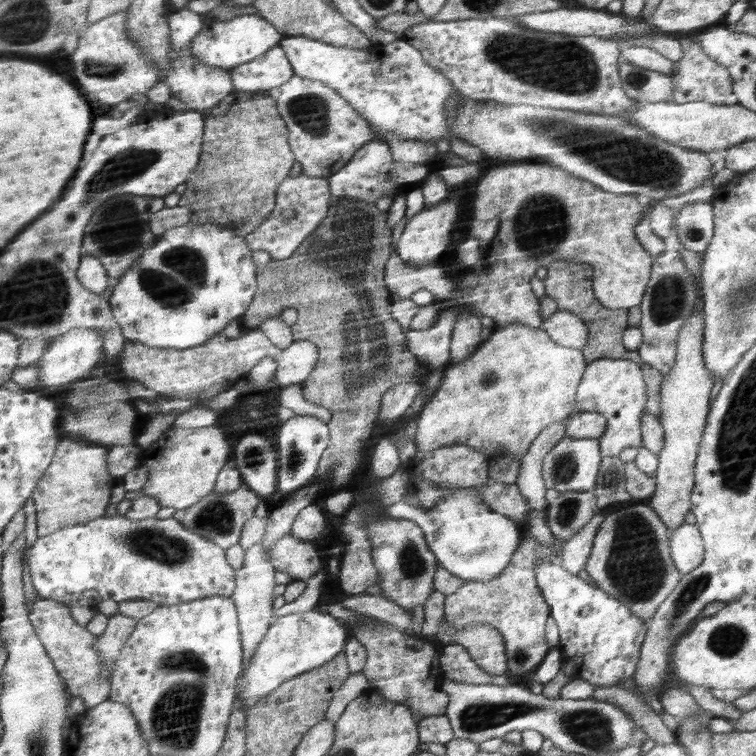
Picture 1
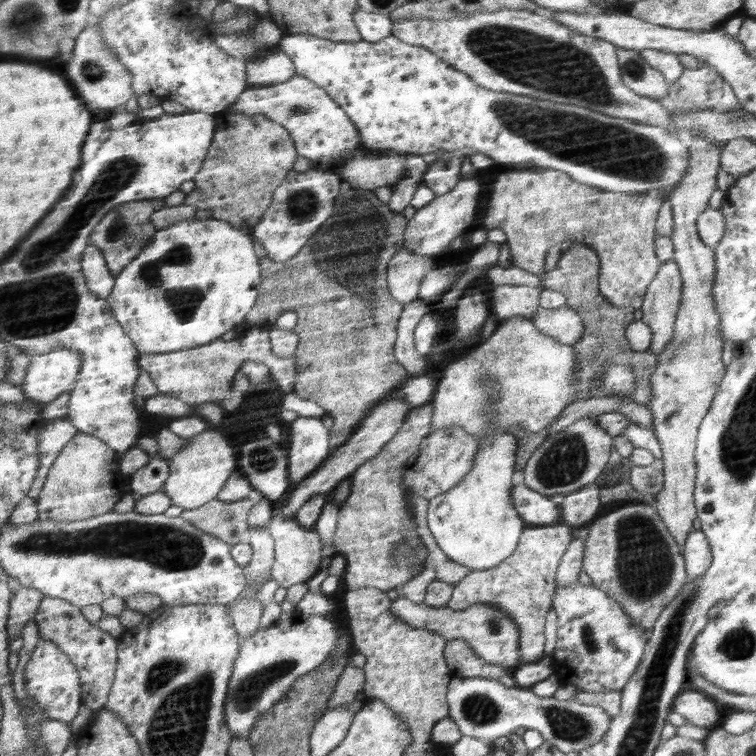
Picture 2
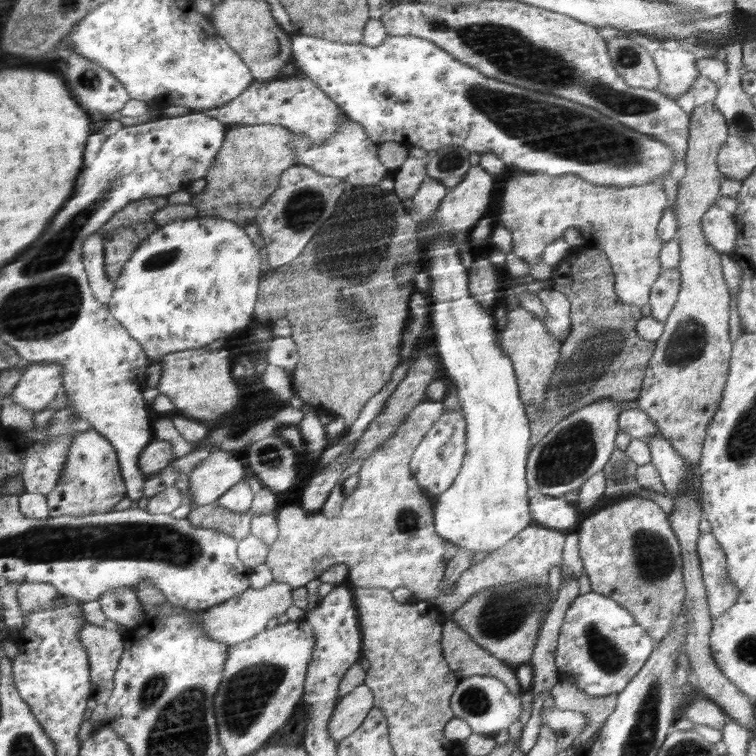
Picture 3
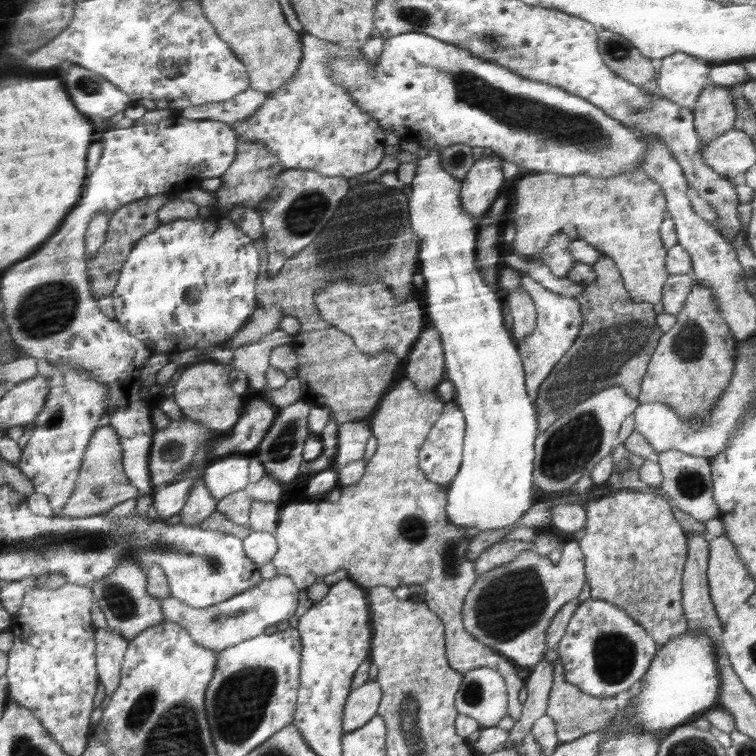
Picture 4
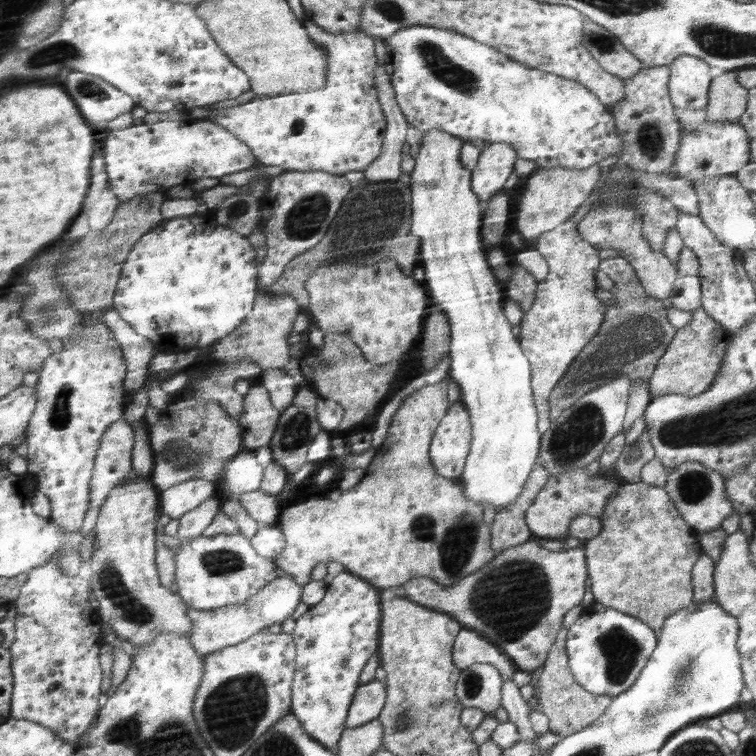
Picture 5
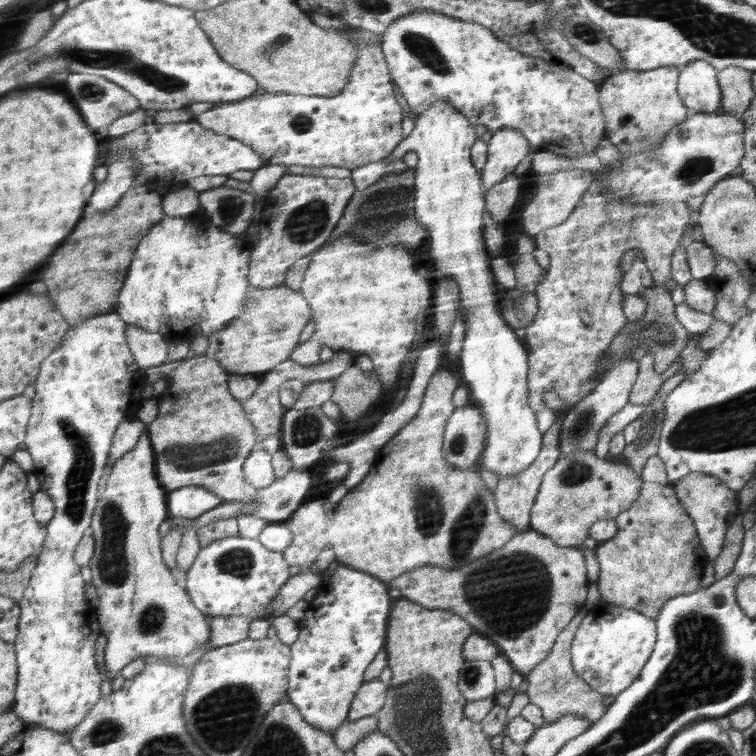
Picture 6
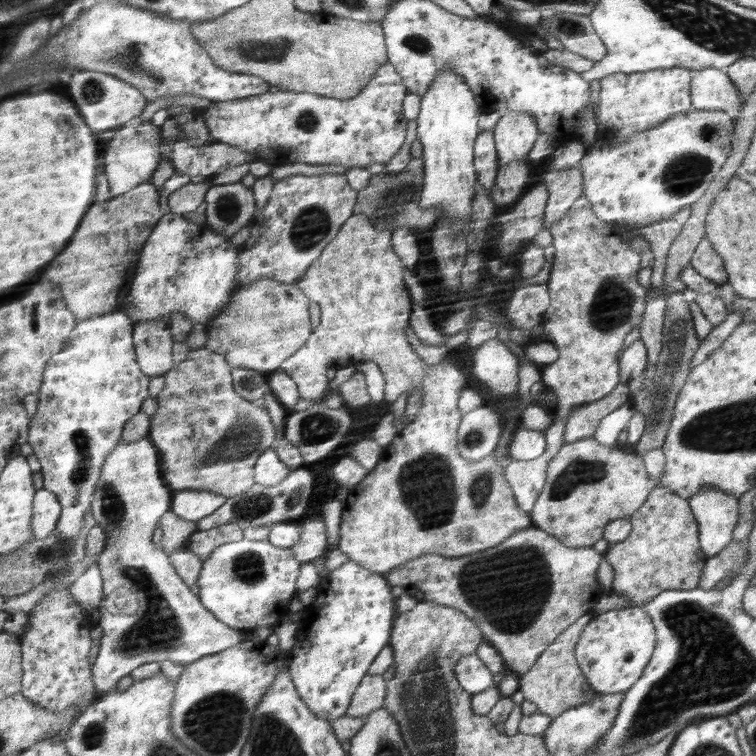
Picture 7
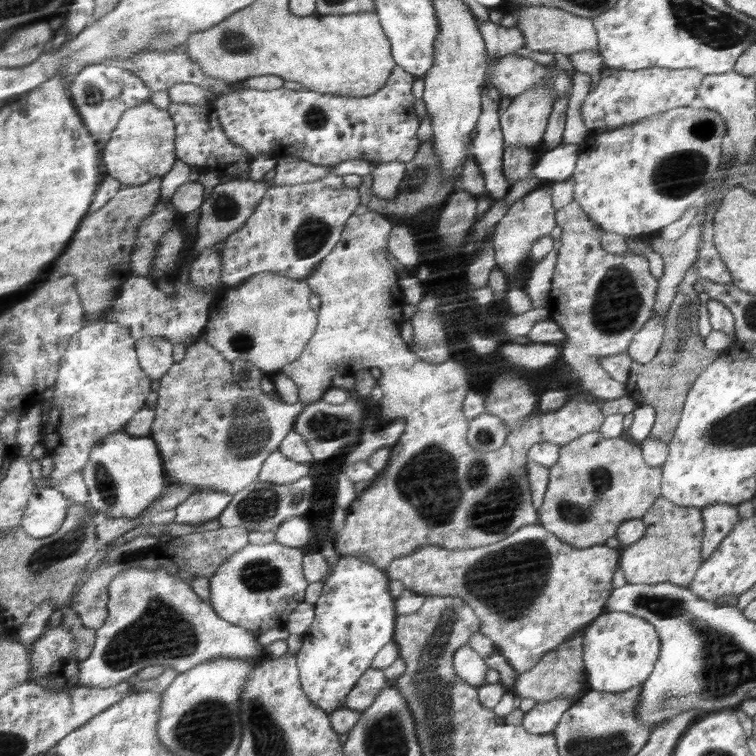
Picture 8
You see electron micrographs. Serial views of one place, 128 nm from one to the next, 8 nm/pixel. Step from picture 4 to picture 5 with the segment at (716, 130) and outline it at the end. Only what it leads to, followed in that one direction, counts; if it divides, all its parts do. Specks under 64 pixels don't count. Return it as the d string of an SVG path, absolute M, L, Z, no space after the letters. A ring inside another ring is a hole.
M734 71L722 73L712 79L705 106L708 123L737 123L748 105L749 89L737 81Z

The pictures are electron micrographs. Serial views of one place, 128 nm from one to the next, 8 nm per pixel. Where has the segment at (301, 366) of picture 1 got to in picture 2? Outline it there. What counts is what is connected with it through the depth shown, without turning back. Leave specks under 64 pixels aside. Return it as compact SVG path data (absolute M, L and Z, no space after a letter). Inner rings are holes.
M252 327L243 339L227 341L218 339L196 349L177 350L175 353L146 354L139 358L141 369L149 372L156 381L161 394L175 396L192 405L193 409L204 402L219 401L225 412L238 408L238 370L246 361L266 363L271 368L271 379L278 382L282 392L293 392L295 382L299 377L297 357L279 357L273 353L272 336L268 327Z

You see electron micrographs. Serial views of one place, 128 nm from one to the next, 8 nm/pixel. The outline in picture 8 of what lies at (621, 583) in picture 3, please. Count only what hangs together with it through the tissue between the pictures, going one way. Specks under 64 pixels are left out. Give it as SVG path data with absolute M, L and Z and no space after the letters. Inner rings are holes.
M660 497L641 519L646 525L646 536L640 542L634 542L634 545L621 547L619 568L627 582L637 585L673 582L688 587L704 564L701 557L705 538L704 512L692 506L676 506Z

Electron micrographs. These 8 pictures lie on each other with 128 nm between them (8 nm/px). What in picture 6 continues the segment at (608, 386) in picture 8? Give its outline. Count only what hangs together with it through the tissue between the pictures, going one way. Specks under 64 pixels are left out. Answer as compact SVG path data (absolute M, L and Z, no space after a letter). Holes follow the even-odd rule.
M594 180L588 192L579 201L573 210L572 216L561 225L545 230L533 236L537 248L548 253L549 268L546 278L536 284L535 295L537 307L535 319L529 327L525 328L526 348L529 350L529 390L530 406L537 415L537 426L544 432L544 445L533 464L524 472L514 477L500 479L496 490L493 492L497 500L498 515L508 524L516 526L516 534L522 534L530 529L529 518L531 508L538 495L542 480L561 456L559 442L561 430L559 420L561 416L585 396L597 388L602 376L606 374L602 359L609 360L609 344L613 338L624 328L626 321L626 307L631 309L633 297L624 294L619 286L625 274L621 272L619 260L630 250L641 250L645 263L649 269L654 284L664 284L672 278L671 258L674 249L682 246L682 237L686 231L691 230L690 219L695 218L690 207L685 202L676 201L664 205L631 205L623 203L601 191L599 182ZM545 394L555 394L565 402L563 410L555 414L544 402Z

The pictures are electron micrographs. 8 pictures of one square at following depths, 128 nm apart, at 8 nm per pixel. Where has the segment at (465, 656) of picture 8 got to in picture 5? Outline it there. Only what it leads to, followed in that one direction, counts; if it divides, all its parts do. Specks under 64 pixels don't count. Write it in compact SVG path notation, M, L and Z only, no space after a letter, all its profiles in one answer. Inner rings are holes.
M474 663L461 669L457 697L464 708L479 708L486 715L494 715L501 707L502 683L503 678L493 664Z

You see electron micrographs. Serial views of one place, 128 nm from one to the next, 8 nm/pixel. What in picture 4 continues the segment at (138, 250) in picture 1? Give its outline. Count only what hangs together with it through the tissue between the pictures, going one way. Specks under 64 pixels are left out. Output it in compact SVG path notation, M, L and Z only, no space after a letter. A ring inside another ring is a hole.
M169 193L143 198L141 201L123 206L116 214L113 214L106 244L96 256L88 256L88 276L93 282L93 293L98 300L108 295L113 296L121 280L125 264L129 261L129 256L144 237L149 236L164 224L159 214L172 199L174 195Z

